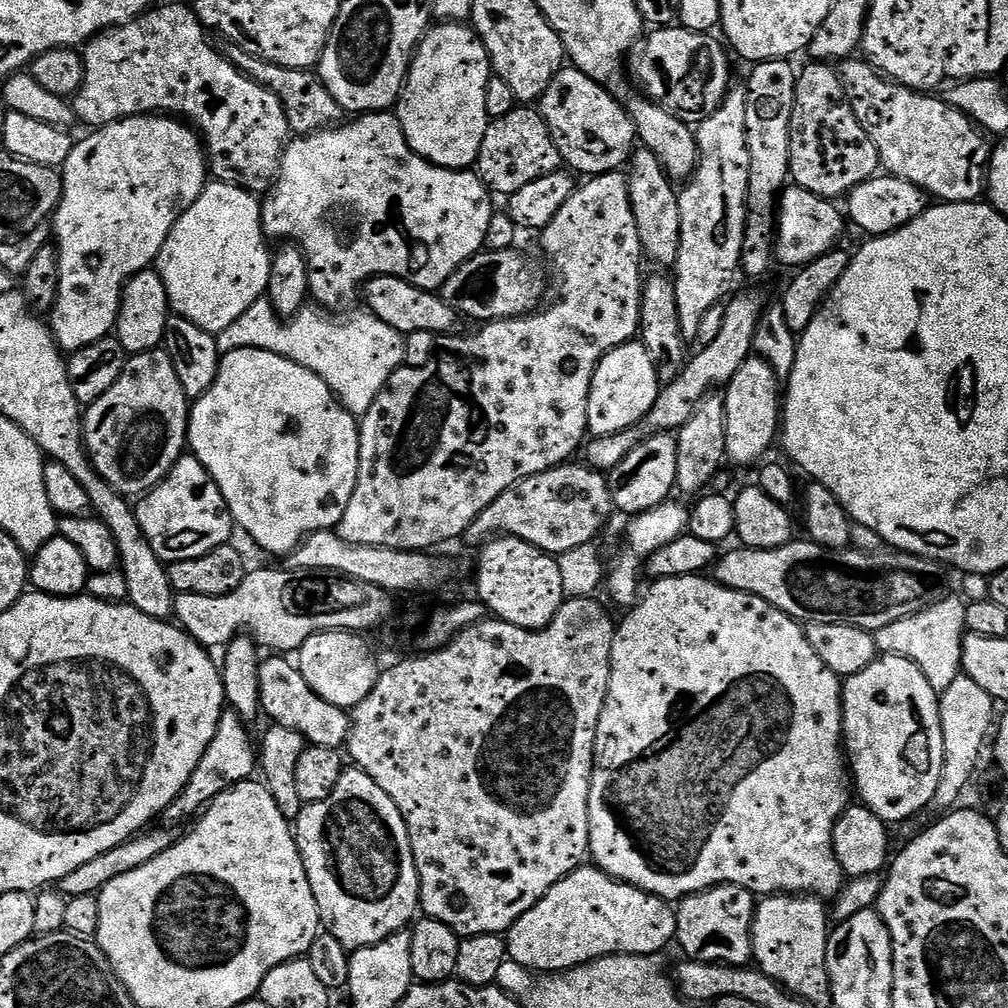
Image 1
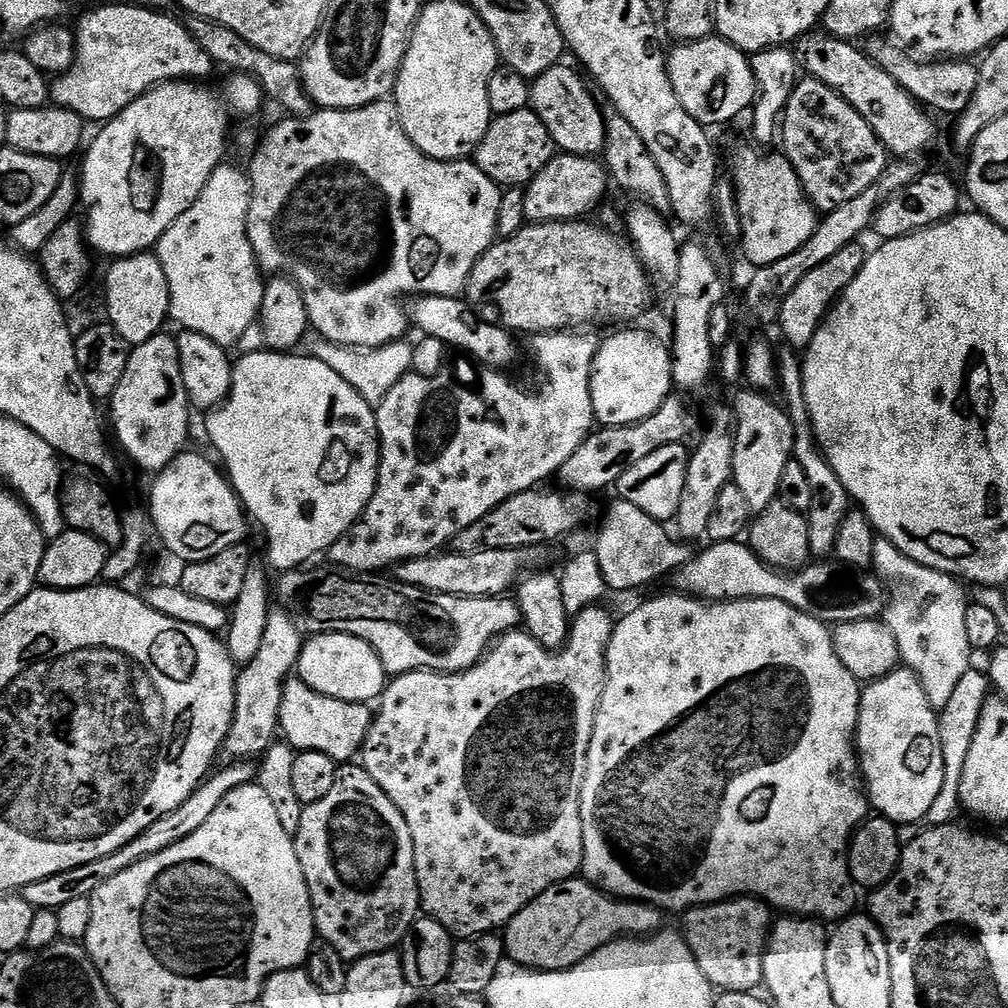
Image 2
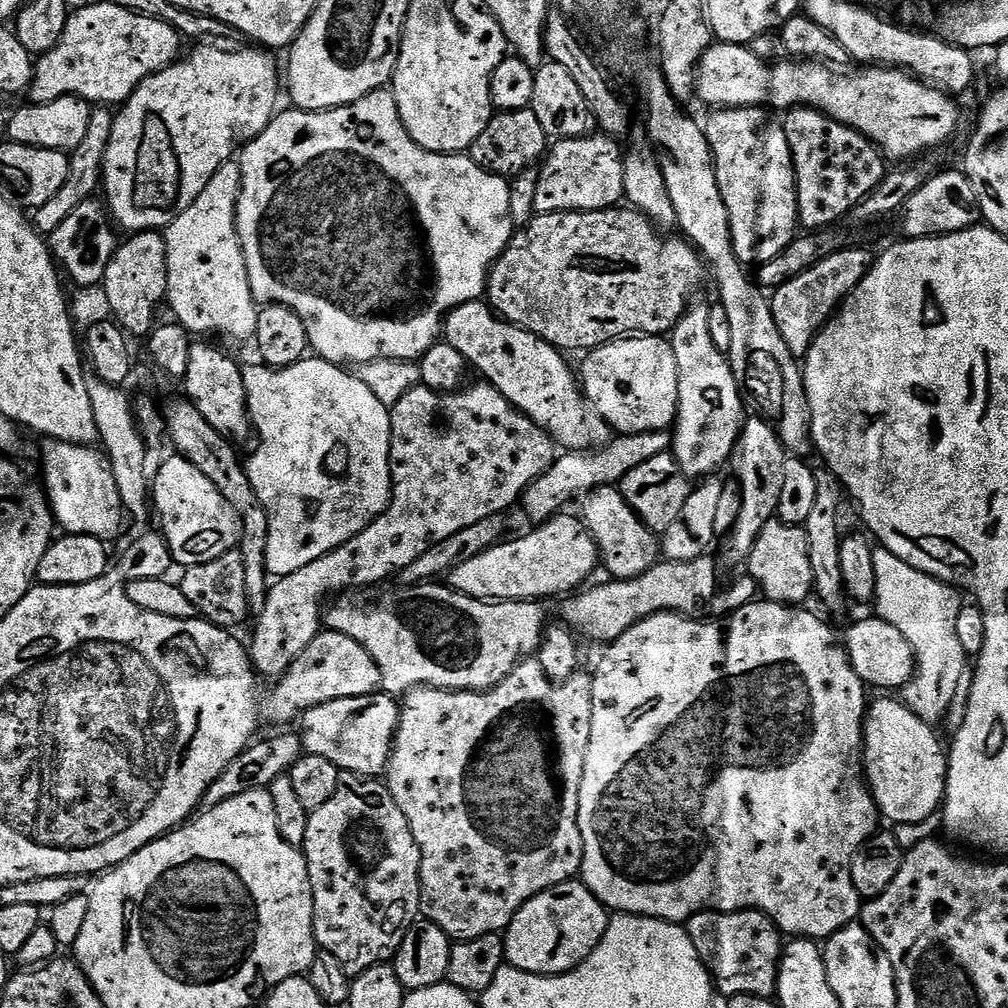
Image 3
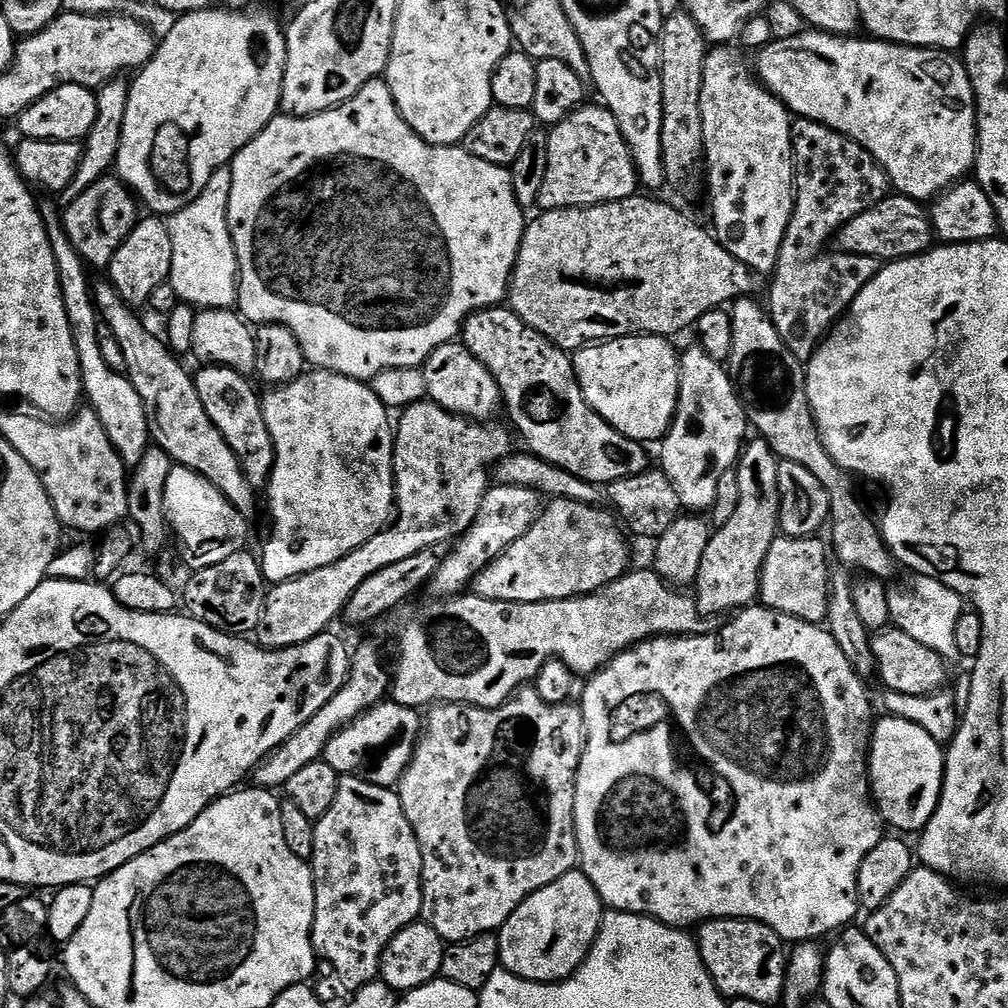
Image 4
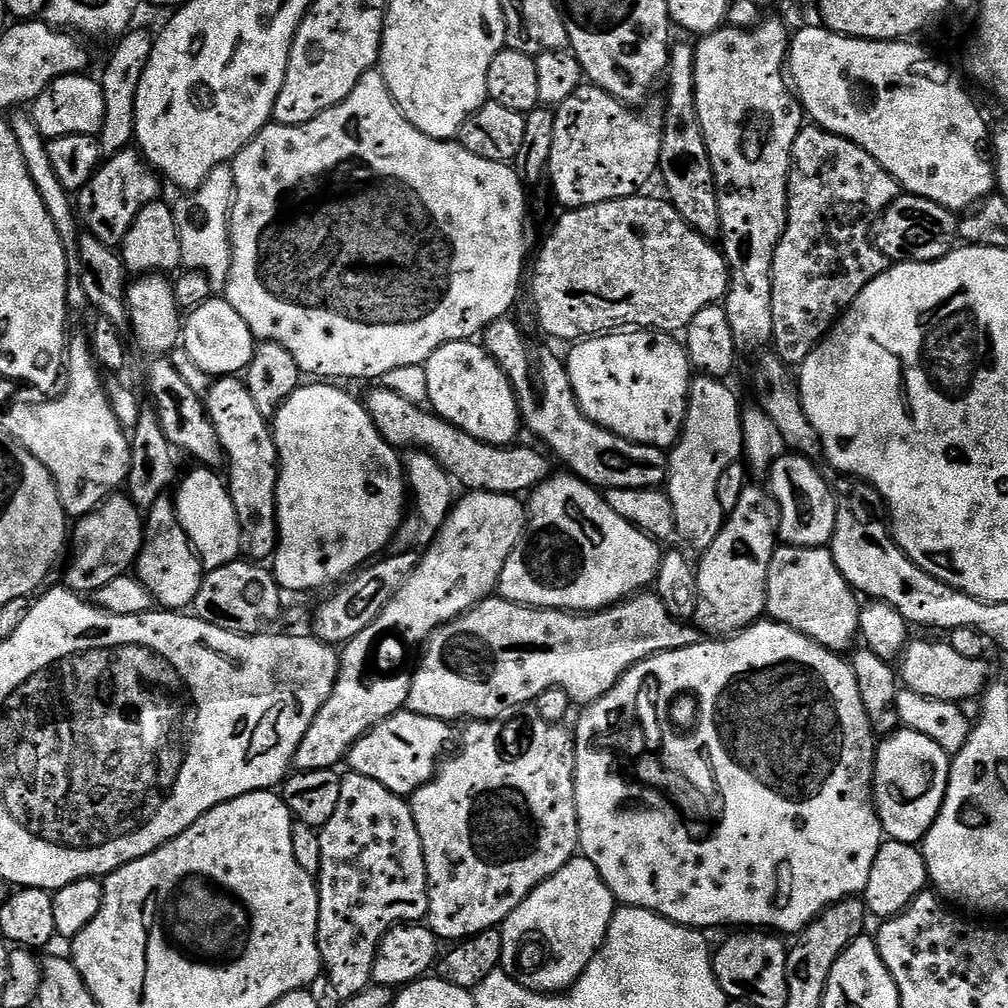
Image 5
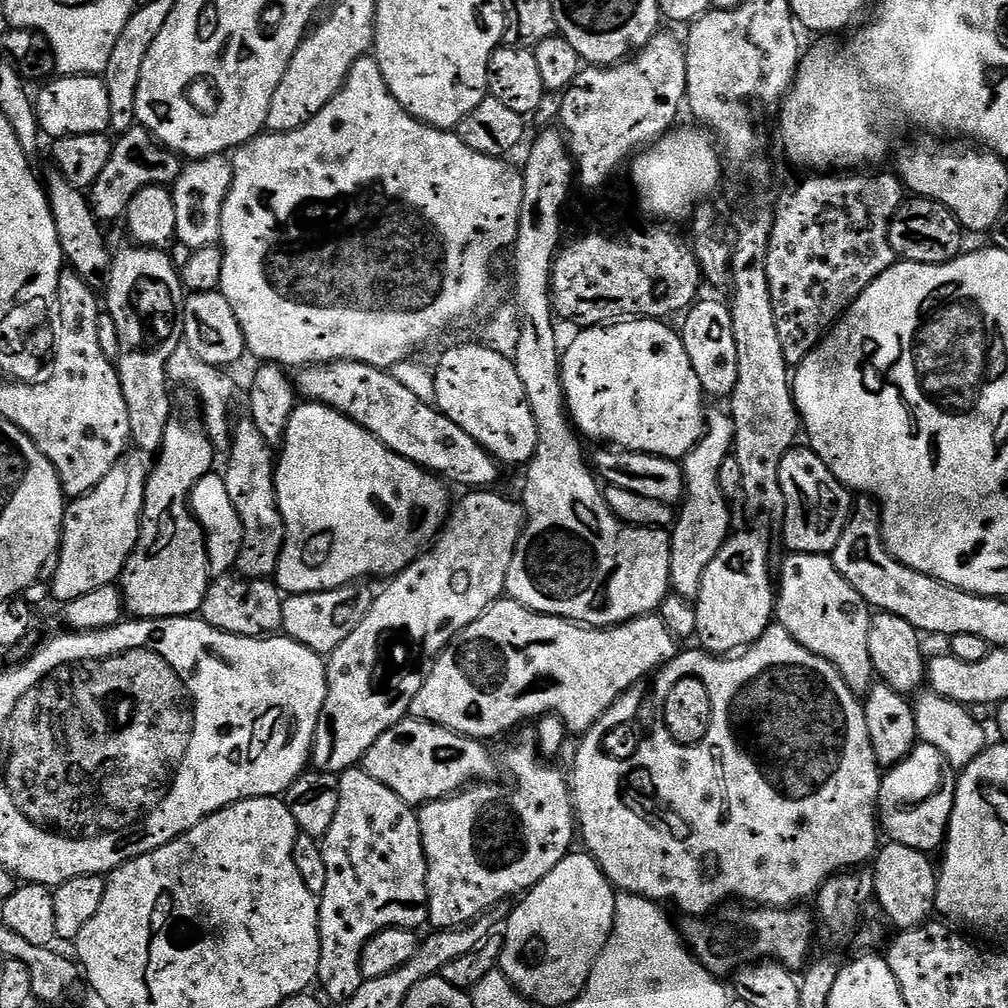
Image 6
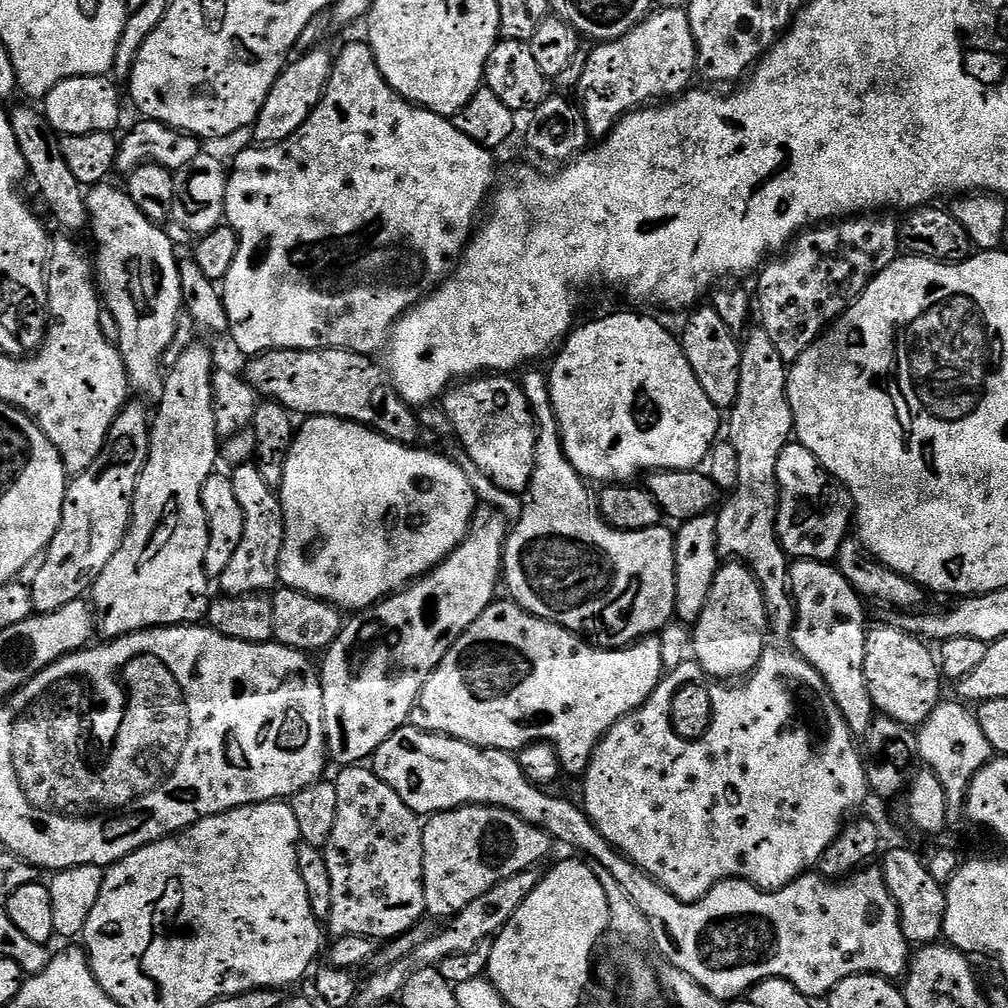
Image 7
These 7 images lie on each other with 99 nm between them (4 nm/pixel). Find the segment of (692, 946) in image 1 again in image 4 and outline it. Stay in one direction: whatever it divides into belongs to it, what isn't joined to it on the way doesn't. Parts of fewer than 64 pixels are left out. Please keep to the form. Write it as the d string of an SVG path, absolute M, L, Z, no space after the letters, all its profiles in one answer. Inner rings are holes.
M705 920L699 925L694 939L700 947L700 957L710 974L710 978L729 1001L749 1000L762 1002L765 1006L779 1005L784 999L784 984L788 981L789 949L785 940L770 926L757 920Z

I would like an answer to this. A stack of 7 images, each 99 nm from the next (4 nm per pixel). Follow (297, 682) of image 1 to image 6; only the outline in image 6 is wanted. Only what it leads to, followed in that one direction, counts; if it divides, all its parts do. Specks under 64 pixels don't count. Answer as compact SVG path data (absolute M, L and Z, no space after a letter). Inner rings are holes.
M405 718L398 721L370 750L366 750L362 767L370 778L378 778L382 786L394 790L407 804L423 806L431 800L443 800L469 787L473 782L488 782L498 772L498 764L488 753L487 743L451 732L427 720Z

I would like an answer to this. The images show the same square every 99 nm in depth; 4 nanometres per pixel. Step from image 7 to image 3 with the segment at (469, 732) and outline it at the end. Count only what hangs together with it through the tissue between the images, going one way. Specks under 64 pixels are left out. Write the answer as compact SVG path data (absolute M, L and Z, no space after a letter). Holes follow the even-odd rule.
M706 555L690 562L657 562L638 578L609 579L608 584L600 584L589 592L577 591L571 598L563 601L563 623L577 637L611 642L626 634L630 626L659 612L678 612L681 616L691 616L693 620L723 620L731 612L753 603L758 596L758 585L751 576L741 574L733 582L732 588L716 592L720 576L716 573L716 564L712 559L711 555ZM440 582L395 587L396 588L385 587L383 590L380 590L385 590L385 592L377 591L377 589L372 586L363 590L345 590L339 593L339 595L327 605L326 611L322 616L322 624L327 631L346 634L350 638L354 638L354 642L361 644L370 654L370 658L374 658L374 662L380 671L380 688L387 692L389 696L400 698L403 697L405 692L410 692L414 688L422 688L425 686L430 688L451 688L454 692L486 692L488 689L501 684L503 680L515 670L516 665L519 664L521 660L529 659L529 657L539 649L540 640L544 637L546 619L544 620L543 607L545 605L543 603L534 600L497 600L495 602L475 600L469 596L464 596L460 592L453 592L451 588Z

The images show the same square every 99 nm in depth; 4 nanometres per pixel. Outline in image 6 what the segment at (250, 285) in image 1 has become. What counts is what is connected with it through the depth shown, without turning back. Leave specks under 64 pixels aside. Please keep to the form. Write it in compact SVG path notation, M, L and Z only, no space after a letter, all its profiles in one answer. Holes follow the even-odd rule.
M227 155L207 156L201 160L185 163L179 178L171 185L174 198L174 214L178 214L176 240L185 244L185 249L205 248L220 244L222 206L228 202L232 185L232 162Z

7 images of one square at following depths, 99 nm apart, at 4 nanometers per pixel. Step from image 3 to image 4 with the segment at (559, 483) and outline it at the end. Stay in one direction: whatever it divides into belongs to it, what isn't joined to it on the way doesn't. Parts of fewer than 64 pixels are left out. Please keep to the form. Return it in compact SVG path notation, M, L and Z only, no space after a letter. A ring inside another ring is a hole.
M505 484L494 486L482 498L482 506L474 518L474 522L451 545L448 557L442 562L442 566L433 574L430 581L431 595L436 598L447 598L461 595L464 588L475 581L476 576L490 562L494 562L509 546L536 521L542 511L542 496L533 488L522 486L506 486Z

